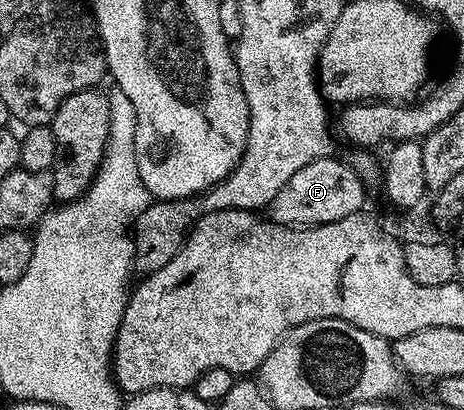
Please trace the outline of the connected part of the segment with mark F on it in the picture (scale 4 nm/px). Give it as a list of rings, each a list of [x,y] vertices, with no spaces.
[[[326,157],[311,161],[311,165],[303,165],[283,189],[275,197],[275,201],[267,208],[268,218],[274,223],[282,223],[284,227],[318,227],[331,221],[343,221],[343,217],[351,217],[362,210],[365,203],[365,187],[362,176],[353,170],[348,162],[340,163],[337,157]]]

